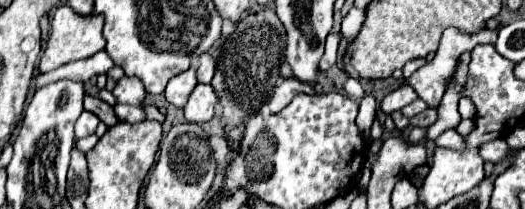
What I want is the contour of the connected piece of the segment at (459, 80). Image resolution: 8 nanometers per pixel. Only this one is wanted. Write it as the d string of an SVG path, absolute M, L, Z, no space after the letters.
M467 52L461 55L461 61L459 61L459 67L457 67L457 73L455 73L451 85L447 87L441 105L437 107L439 121L433 123L433 125L427 129L427 133L425 133L425 141L433 141L439 133L443 133L445 129L453 129L453 127L461 121L459 111L457 111L457 103L459 103L459 97L461 97L461 87L465 85L467 80L468 64L471 60L470 54L470 52Z

